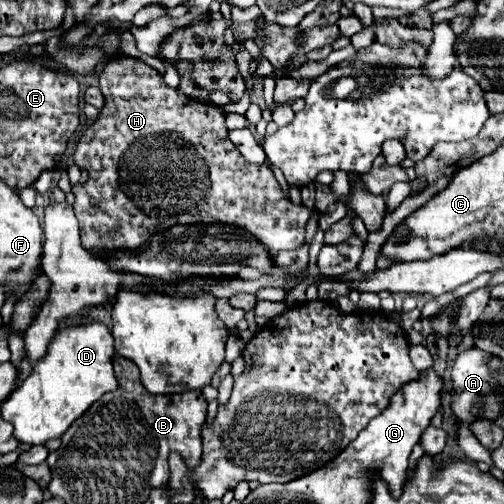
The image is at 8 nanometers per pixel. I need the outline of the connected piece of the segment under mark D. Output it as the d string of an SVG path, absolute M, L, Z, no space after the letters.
M101 323L57 331L49 343L47 355L1 405L1 417L15 427L13 437L17 437L21 445L45 445L49 439L59 439L91 403L103 393L117 389L111 365L113 355L113 335Z

